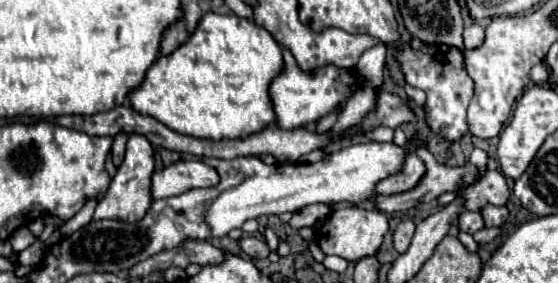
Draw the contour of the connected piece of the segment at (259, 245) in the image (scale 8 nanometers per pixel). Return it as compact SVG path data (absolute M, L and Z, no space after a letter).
M243 236L239 240L239 248L249 256L249 258L267 258L269 246L265 240L259 240L255 236Z

